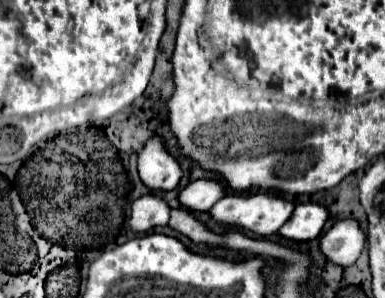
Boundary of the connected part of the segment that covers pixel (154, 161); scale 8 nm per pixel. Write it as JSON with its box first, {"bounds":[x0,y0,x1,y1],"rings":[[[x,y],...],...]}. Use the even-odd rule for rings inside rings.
{"bounds":[138,136,182,190],"rings":[[[152,136],[138,156],[138,174],[142,182],[152,190],[172,190],[182,178],[182,168],[168,152],[168,144],[162,136]]]}

